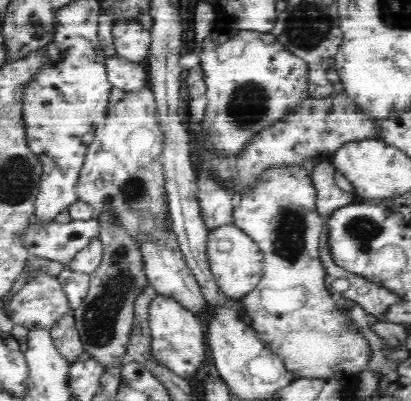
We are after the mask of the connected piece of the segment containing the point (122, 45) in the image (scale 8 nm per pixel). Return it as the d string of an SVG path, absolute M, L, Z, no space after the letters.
M119 20L112 36L117 55L131 63L144 64L149 57L152 36L137 20Z

